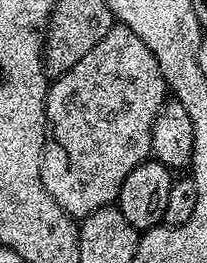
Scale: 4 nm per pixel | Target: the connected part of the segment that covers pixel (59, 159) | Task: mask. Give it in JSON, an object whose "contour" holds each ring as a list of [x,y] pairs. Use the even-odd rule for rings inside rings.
{"contour":[[[115,25],[112,29],[108,29],[106,36],[81,61],[76,61],[76,65],[72,65],[72,69],[68,69],[68,73],[57,76],[49,84],[46,92],[46,148],[42,154],[42,180],[44,189],[52,197],[52,201],[56,201],[56,205],[60,205],[60,209],[67,211],[71,219],[81,221],[86,216],[96,213],[96,209],[111,206],[117,200],[120,185],[124,185],[128,173],[132,173],[132,169],[136,169],[136,165],[151,158],[152,123],[156,121],[167,98],[168,88],[160,73],[160,65],[156,65],[156,57],[152,57],[152,49],[148,49],[148,45],[144,45],[144,41],[140,41],[140,37],[136,37],[136,33],[132,33],[132,29],[121,25]]]}

